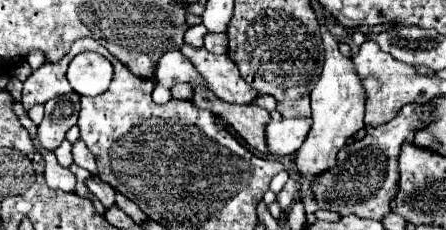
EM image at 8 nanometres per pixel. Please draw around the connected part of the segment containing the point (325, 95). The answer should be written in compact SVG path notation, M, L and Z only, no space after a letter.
M321 25L321 39L325 45L325 63L323 73L311 91L313 125L305 143L299 147L295 159L299 173L305 177L301 185L301 197L313 197L309 189L311 177L315 177L315 173L321 173L323 169L331 169L335 165L335 155L345 145L347 137L363 129L363 87L359 85L359 77L355 77L351 59L339 53L337 41L327 29L327 25Z

